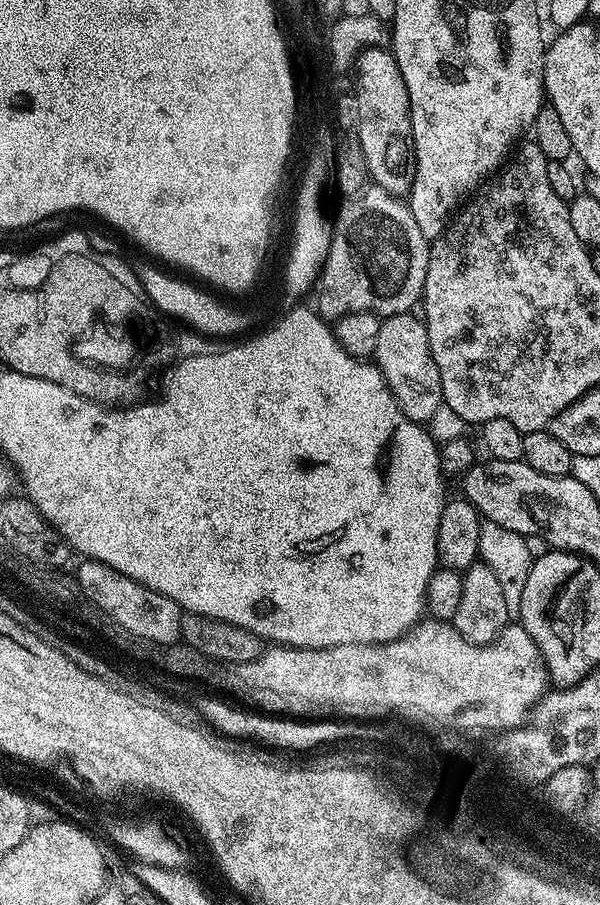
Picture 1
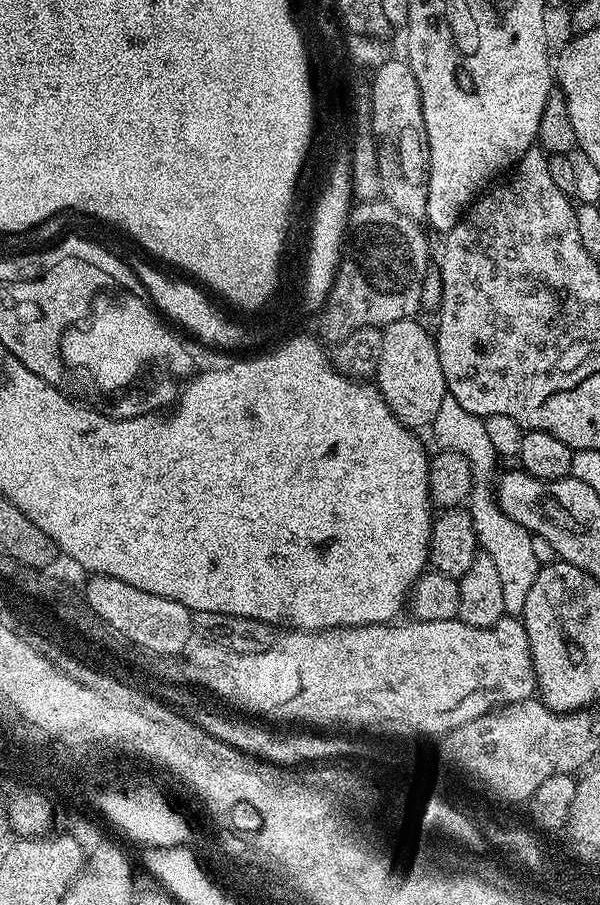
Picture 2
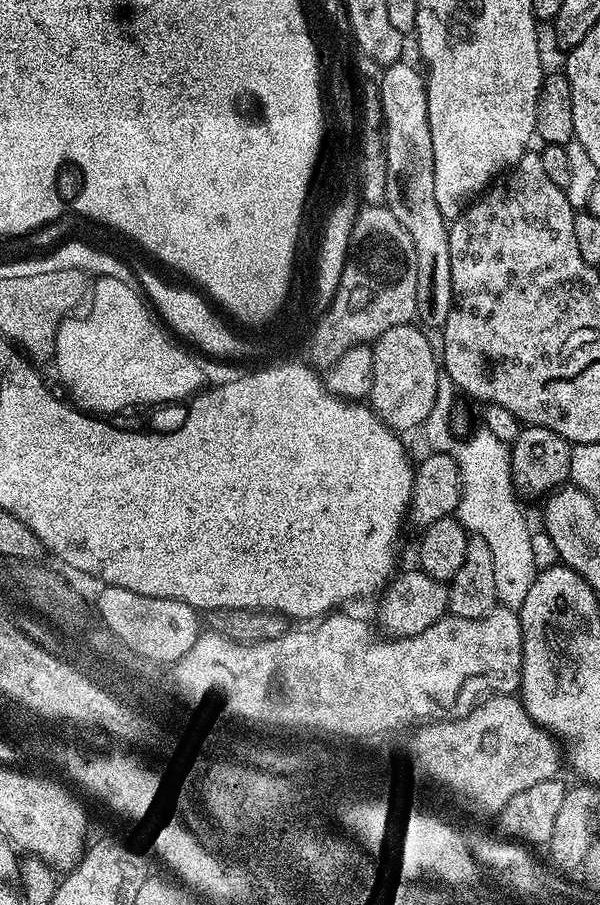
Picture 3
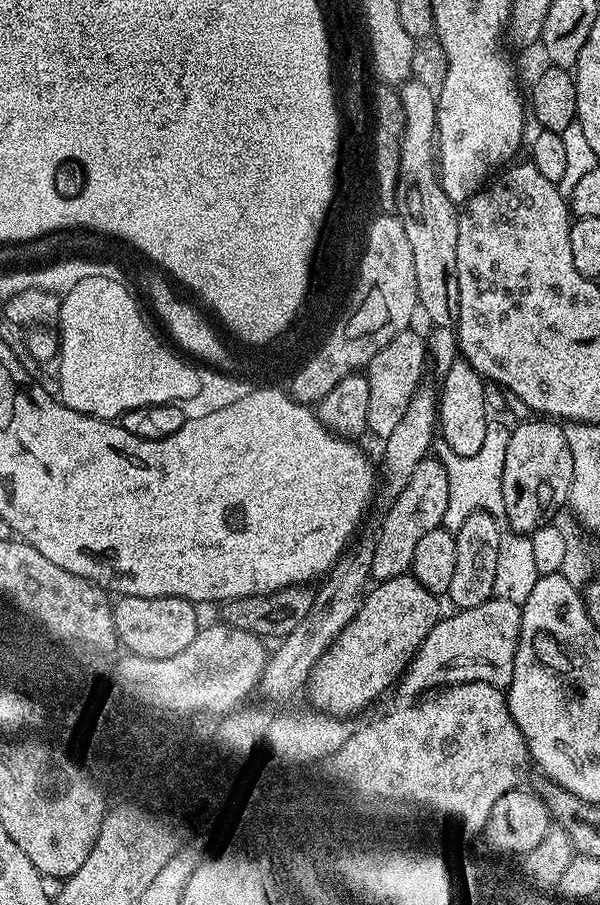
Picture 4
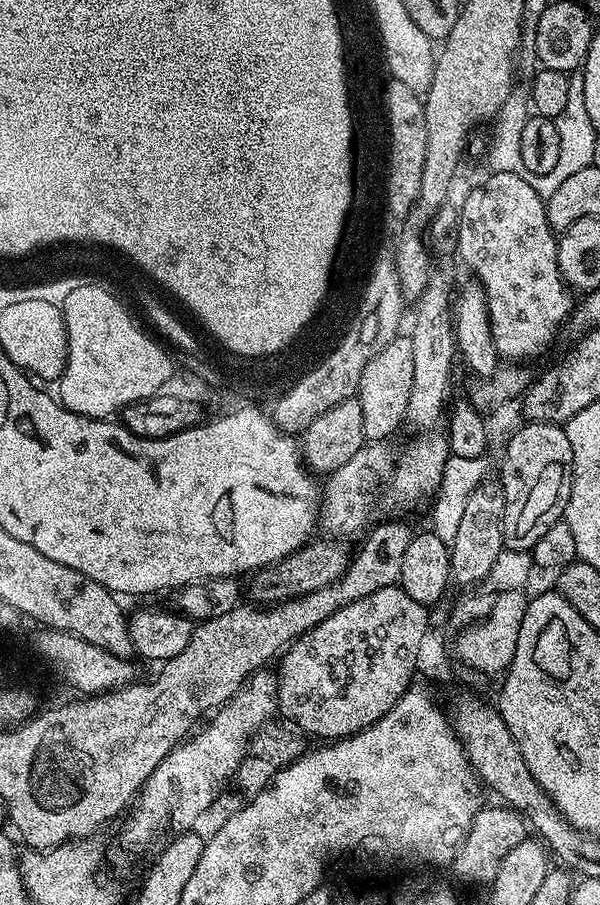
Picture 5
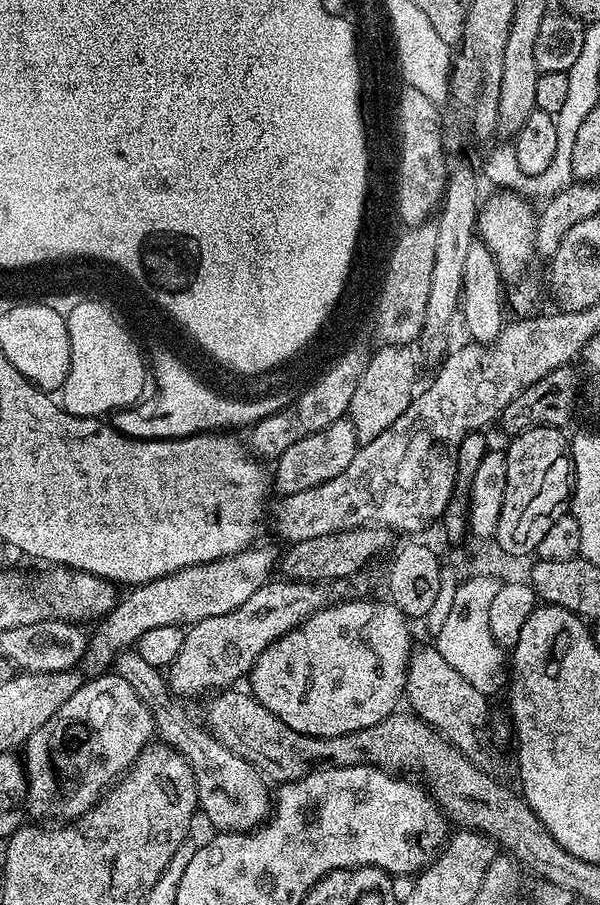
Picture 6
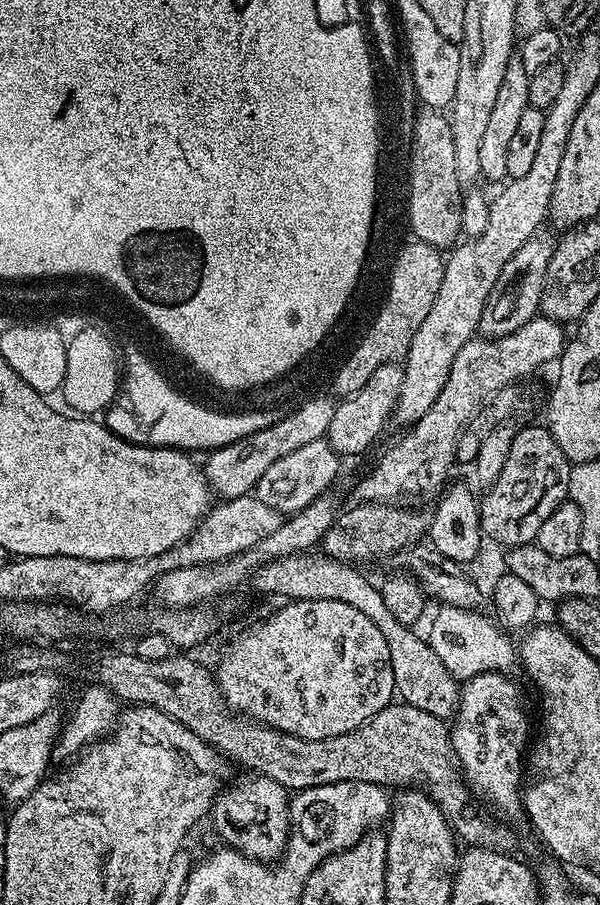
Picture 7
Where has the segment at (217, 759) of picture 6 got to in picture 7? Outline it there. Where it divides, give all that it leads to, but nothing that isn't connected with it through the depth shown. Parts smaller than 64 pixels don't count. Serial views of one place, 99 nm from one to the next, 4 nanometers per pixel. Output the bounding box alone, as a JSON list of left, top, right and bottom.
[210,774,289,862]

